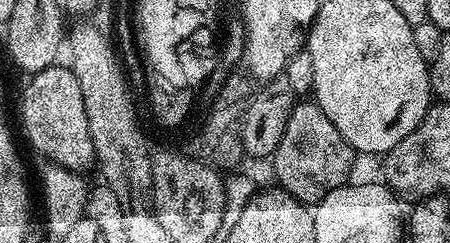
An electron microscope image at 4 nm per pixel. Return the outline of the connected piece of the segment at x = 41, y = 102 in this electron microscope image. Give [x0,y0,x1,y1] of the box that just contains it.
[23,66,96,173]

